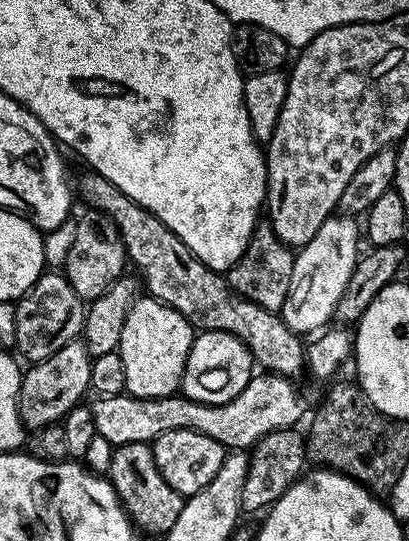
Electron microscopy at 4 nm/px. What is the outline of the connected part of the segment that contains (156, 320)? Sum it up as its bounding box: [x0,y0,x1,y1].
[117,297,196,399]

